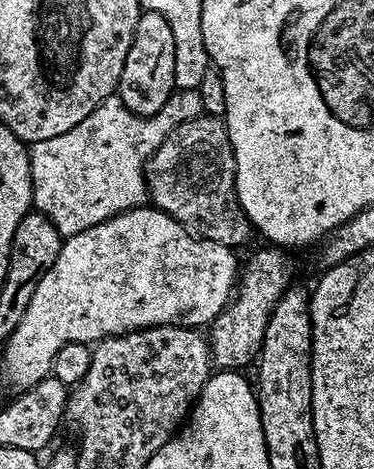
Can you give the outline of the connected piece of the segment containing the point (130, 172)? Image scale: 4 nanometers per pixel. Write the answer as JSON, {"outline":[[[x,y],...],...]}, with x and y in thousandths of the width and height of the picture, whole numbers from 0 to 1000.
{"outline":[[[468,190],[465,203],[406,247],[380,252],[356,243],[313,205],[283,209],[203,273],[182,273],[163,290],[139,290],[139,299],[107,299],[78,313],[80,356],[86,358],[88,446],[128,461],[139,478],[171,503],[211,499],[278,469],[305,465],[366,439],[393,437],[390,350],[404,333],[439,307],[439,299],[473,269],[527,252],[543,241],[540,215],[521,192]]]}

